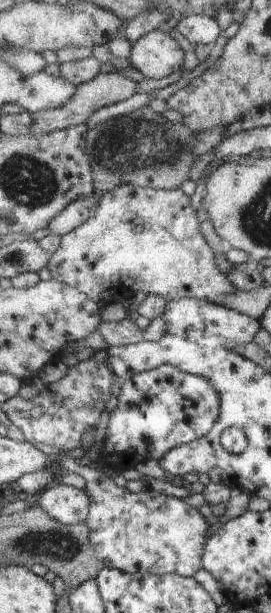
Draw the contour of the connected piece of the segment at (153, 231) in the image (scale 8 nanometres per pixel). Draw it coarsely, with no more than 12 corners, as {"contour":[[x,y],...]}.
{"contour":[[122,185],[62,236],[51,279],[98,304],[219,304],[182,188]]}

